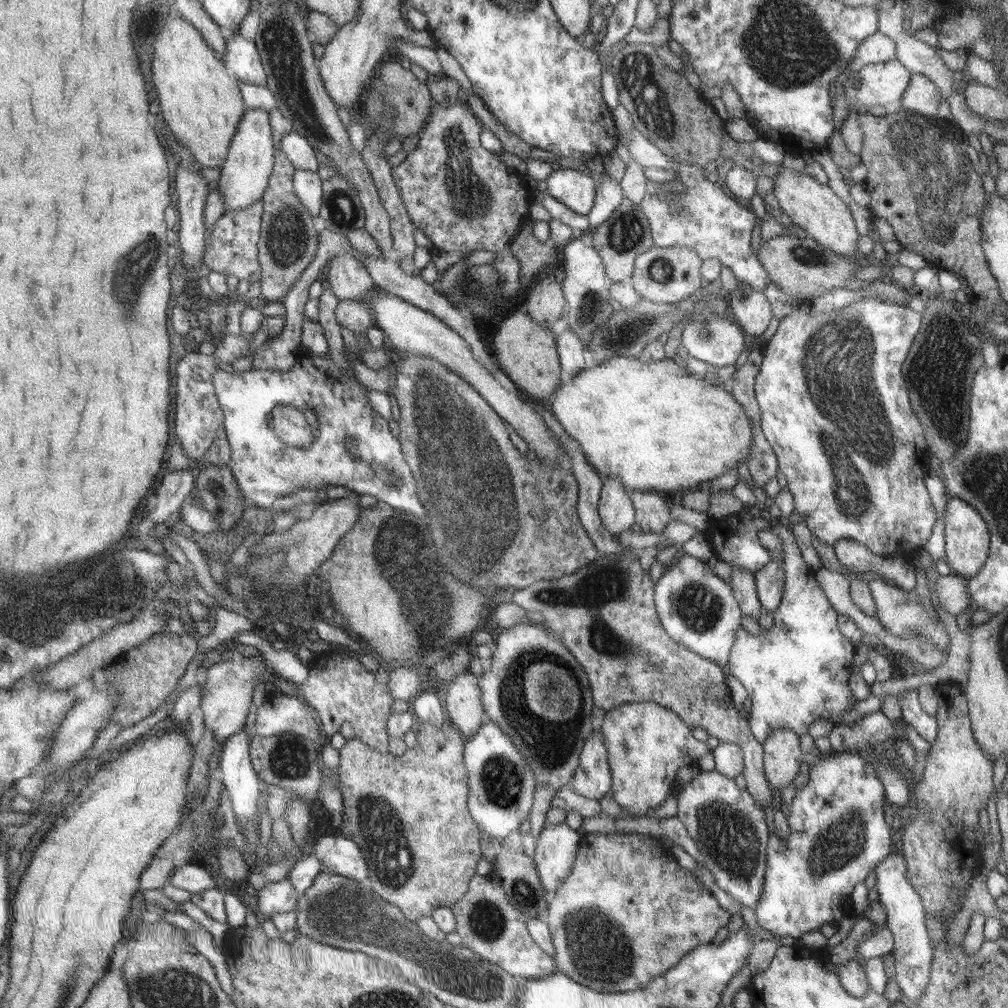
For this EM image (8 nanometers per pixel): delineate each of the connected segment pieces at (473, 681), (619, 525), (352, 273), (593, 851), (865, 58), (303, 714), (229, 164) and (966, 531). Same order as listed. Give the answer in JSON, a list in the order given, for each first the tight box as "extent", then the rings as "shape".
[{"extent":[446,673,484,738],"shape":[[[473,673],[457,676],[448,684],[446,712],[464,738],[472,738],[481,730],[484,716],[483,702],[480,702],[478,678]]]},{"extent":[597,476,637,534],"shape":[[[618,476],[602,482],[597,509],[602,524],[612,534],[627,531],[637,522],[635,505]]]},{"extent":[325,252,374,301],"shape":[[[347,252],[335,256],[327,265],[325,277],[339,301],[360,301],[374,288],[374,280],[359,257]]]},{"extent":[547,833,730,992],"shape":[[[594,833],[582,835],[577,850],[576,860],[572,872],[558,886],[556,892],[548,897],[550,906],[547,908],[550,919],[549,930],[552,933],[552,945],[556,954],[553,956],[556,970],[572,978],[572,981],[596,992],[630,992],[646,988],[655,979],[676,967],[683,960],[683,956],[695,950],[702,944],[708,944],[716,932],[728,924],[730,914],[719,906],[712,893],[689,870],[678,864],[677,858],[671,853],[660,838],[650,837],[638,833]]]},{"extent":[854,31,897,70],"shape":[[[880,31],[863,40],[860,56],[855,56],[854,70],[860,70],[867,64],[880,64],[897,58],[895,42]]]},{"extent":[254,692,326,749],"shape":[[[282,692],[266,694],[264,704],[257,709],[254,730],[264,737],[293,732],[313,742],[317,749],[326,738],[314,708],[307,706],[299,697]]]},{"extent":[217,108,275,212],"shape":[[[263,108],[247,109],[239,124],[239,130],[236,131],[235,138],[231,142],[227,160],[220,166],[221,174],[217,188],[221,192],[225,212],[250,207],[266,194],[275,166],[272,136],[274,131],[270,123],[270,111]]]},{"extent":[945,496,990,578],"shape":[[[950,496],[945,506],[945,541],[946,561],[953,574],[970,578],[982,570],[988,559],[990,535],[987,522],[976,508],[960,498]]]}]

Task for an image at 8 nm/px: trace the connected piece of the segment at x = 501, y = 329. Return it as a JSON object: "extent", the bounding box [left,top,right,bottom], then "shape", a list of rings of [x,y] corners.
{"extent":[494,306,560,399],"shape":[[[518,306],[504,316],[494,334],[494,357],[509,380],[513,381],[521,392],[532,399],[548,398],[560,384],[560,362],[556,354],[556,343],[552,328],[543,326],[530,317],[527,309]]]}

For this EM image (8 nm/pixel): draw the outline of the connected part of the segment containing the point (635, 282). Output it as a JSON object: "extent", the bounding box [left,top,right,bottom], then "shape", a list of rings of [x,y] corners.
{"extent":[630,246,704,304],"shape":[[[654,246],[635,260],[635,270],[630,283],[646,300],[653,303],[676,304],[701,288],[704,283],[700,274],[702,263],[703,260],[687,246]]]}

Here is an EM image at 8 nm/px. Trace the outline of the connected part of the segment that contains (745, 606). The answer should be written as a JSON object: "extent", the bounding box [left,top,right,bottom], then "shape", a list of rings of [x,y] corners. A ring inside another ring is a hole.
{"extent":[731,567,762,621],"shape":[[[732,567],[731,587],[734,589],[735,596],[738,598],[742,611],[750,618],[758,621],[762,614],[762,605],[757,595],[755,585],[755,573],[744,571],[738,567]]]}

